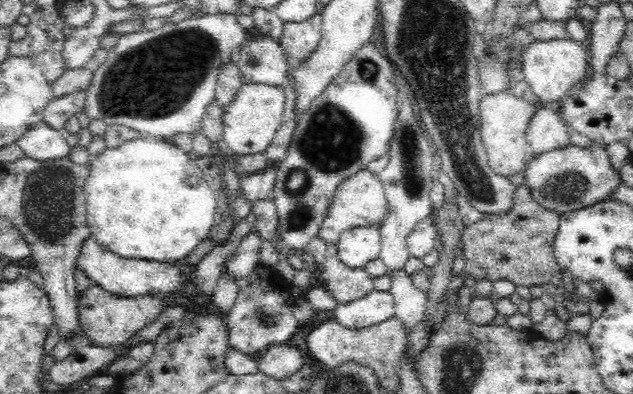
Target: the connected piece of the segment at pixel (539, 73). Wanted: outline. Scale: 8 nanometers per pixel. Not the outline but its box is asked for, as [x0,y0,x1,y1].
[520,39,588,106]

